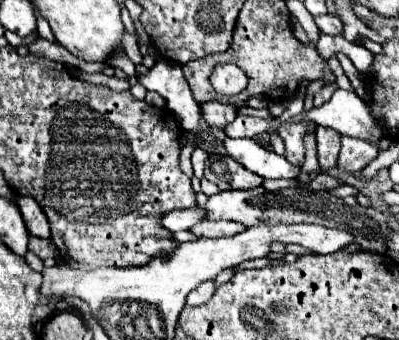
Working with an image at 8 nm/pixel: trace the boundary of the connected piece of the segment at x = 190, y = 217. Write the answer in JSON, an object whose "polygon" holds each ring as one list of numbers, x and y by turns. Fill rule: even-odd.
{"polygon":[[188,208,188,210,170,210,162,216,160,220,160,226,170,230,170,232,178,232,178,230,188,230,192,228,192,224,198,224,202,222,206,216,204,216,204,210,202,208]]}

